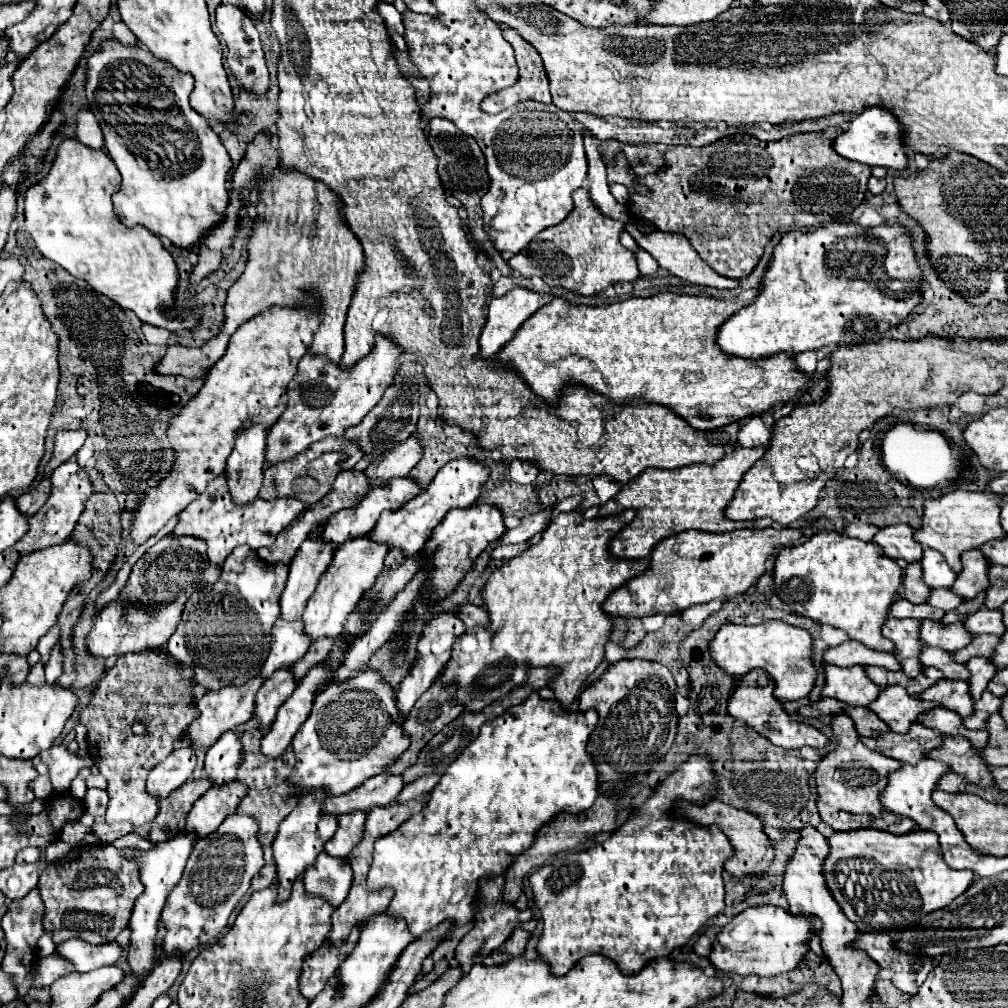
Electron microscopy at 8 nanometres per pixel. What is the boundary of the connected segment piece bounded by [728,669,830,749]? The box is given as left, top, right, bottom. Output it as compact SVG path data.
M754 669L748 675L744 675L742 681L738 683L738 687L732 691L732 697L730 697L730 703L728 703L728 713L734 719L740 719L746 725L750 725L752 729L756 729L760 735L764 735L766 739L770 739L778 747L784 747L784 749L800 749L804 745L810 745L810 747L816 747L816 749L826 747L830 743L830 739L824 733L820 733L818 729L814 729L806 723L794 721L784 711L782 701L772 695L772 689L774 689L772 679L766 679L766 677L768 677L768 673L762 671L762 669Z

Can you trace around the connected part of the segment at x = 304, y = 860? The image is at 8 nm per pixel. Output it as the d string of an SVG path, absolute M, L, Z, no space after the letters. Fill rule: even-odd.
M310 791L308 795L302 795L300 803L296 805L296 809L280 823L278 835L272 843L274 847L274 861L278 865L278 875L276 881L280 883L280 895L278 901L286 901L292 889L292 883L306 871L306 867L310 867L318 853L324 851L324 843L334 835L336 831L336 823L338 819L332 819L332 815L320 815L320 807L324 805L324 791Z

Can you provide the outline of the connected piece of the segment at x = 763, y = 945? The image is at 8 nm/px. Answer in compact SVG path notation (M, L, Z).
M772 905L750 907L738 913L728 925L722 927L722 931L718 933L712 945L712 953L708 959L716 969L730 975L754 973L762 977L772 977L798 967L804 953L808 951L808 939L814 935L812 925L818 927L820 919L796 917Z

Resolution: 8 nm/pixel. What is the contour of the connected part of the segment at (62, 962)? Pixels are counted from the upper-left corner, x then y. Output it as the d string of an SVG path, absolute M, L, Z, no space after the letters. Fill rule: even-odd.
M48 955L48 957L42 957L36 965L36 979L34 979L34 985L52 985L56 979L72 973L72 963L68 963L68 959L64 959L62 955Z

